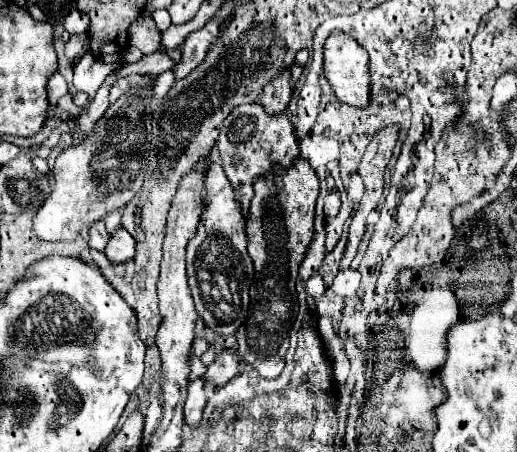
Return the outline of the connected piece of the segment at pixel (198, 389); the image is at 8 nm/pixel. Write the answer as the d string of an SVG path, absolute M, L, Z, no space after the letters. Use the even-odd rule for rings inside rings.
M196 378L188 384L188 398L184 404L184 422L196 428L202 420L202 410L206 406L206 394L204 394L204 378Z

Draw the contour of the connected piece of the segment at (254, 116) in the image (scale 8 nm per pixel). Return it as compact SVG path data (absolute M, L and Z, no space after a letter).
M244 104L232 110L232 114L228 114L228 118L220 124L216 146L220 150L222 168L244 206L244 214L248 214L248 202L252 200L254 178L264 174L272 164L292 166L292 160L300 154L294 126L290 124L288 116L284 112L278 116L270 116L260 104Z

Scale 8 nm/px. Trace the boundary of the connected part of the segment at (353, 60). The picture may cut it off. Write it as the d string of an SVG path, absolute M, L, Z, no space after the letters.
M332 32L324 42L324 76L330 82L334 94L350 106L368 106L370 102L370 72L368 52L346 32Z

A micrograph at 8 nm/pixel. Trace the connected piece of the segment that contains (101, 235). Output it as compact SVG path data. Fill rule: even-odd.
M104 218L96 220L96 222L90 226L90 242L88 242L88 246L104 252L104 246L106 246L108 238L110 238L110 234L108 234L106 228L104 228Z

